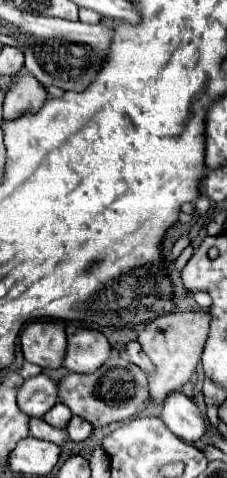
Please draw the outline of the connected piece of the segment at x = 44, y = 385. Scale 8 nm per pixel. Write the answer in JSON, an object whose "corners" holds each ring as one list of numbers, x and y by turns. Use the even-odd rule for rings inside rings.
{"corners":[[46,374,28,378,18,392,18,406,28,416,36,418,44,416,56,402,58,402,58,384]]}

